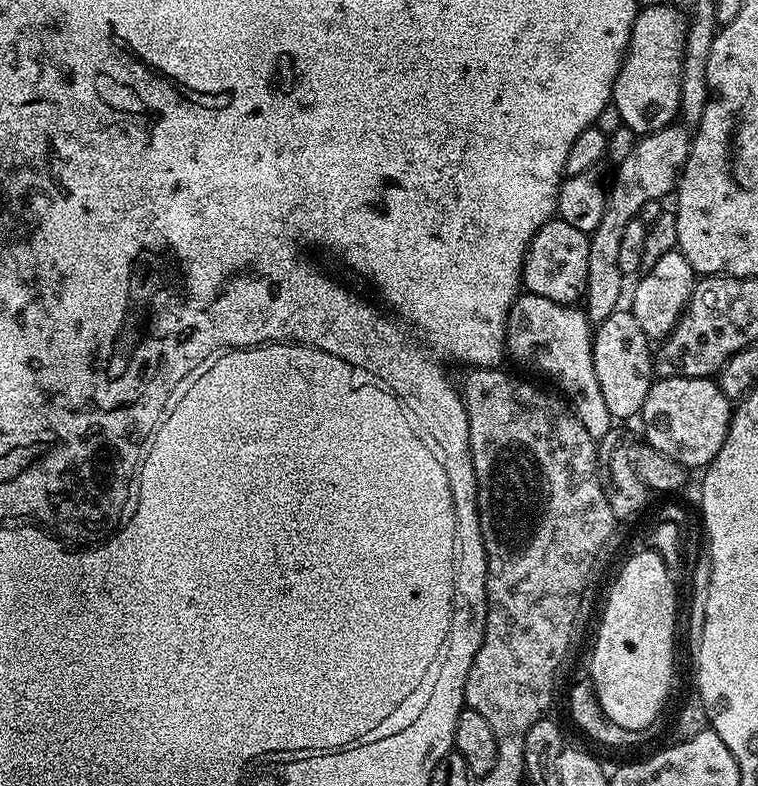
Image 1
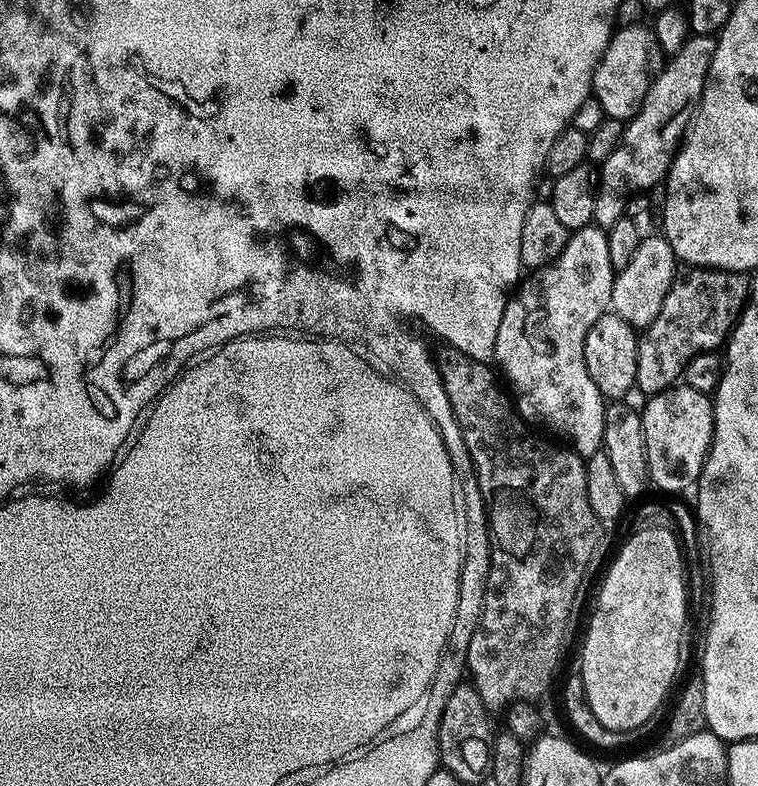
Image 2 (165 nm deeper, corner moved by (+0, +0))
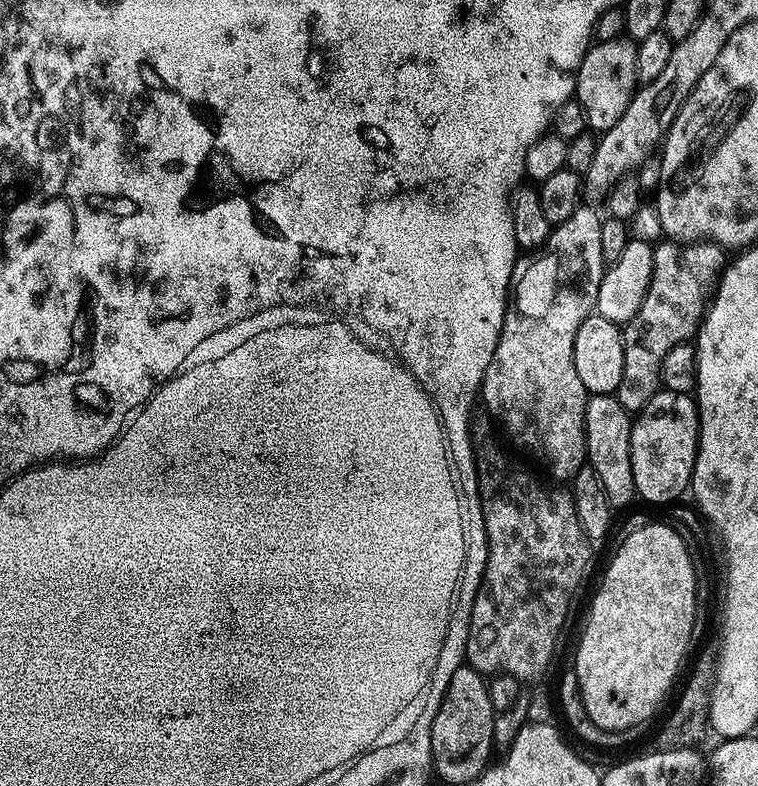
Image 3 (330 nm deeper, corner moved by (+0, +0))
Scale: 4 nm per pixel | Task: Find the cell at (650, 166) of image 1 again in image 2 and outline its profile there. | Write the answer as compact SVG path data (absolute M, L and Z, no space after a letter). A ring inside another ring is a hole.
M689 35L682 50L671 53L669 60L672 61L653 75L646 98L636 115L625 123L624 133L614 154L599 165L592 215L596 227L605 230L612 228L614 222L625 215L631 198L639 197L656 184L664 183L676 150L700 105L715 49L716 36Z

